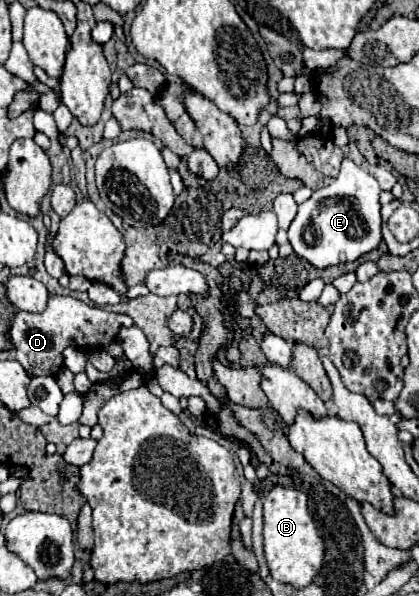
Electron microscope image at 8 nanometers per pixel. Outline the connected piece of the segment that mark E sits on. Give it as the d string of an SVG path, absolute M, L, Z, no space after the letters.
M344 160L338 178L330 186L316 190L298 206L298 214L288 228L288 240L294 252L314 268L328 268L334 264L354 262L362 254L374 250L382 242L378 196L380 186L376 178L352 160Z

